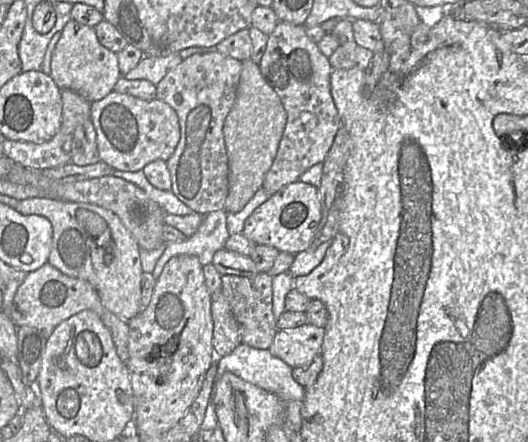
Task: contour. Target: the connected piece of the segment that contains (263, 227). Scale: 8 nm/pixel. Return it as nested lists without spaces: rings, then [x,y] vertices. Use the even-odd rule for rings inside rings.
[[[298,180],[284,186],[258,206],[245,220],[241,234],[256,245],[268,245],[295,256],[309,248],[321,216],[318,189]]]

